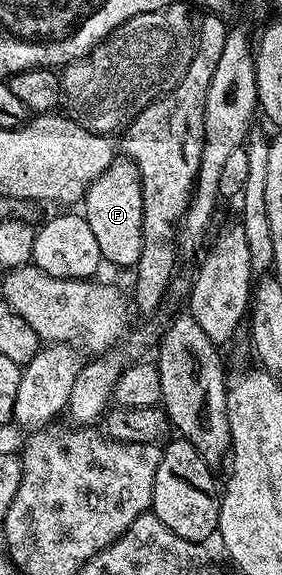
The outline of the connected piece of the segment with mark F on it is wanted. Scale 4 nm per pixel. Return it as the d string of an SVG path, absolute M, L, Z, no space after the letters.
M116 157L105 174L89 185L81 200L81 214L89 221L93 237L97 237L97 249L101 249L104 260L115 267L134 268L143 244L143 202L139 174L130 159Z

